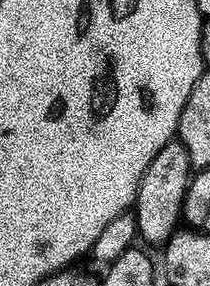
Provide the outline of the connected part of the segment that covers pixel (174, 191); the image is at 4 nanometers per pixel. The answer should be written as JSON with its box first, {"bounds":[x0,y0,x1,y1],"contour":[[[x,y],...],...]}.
{"bounds":[135,138,191,245],"contour":[[[174,138],[169,141],[167,146],[163,146],[163,150],[159,150],[159,154],[155,154],[151,166],[147,166],[147,170],[141,179],[141,184],[137,188],[135,201],[137,230],[140,239],[146,240],[146,242],[144,241],[146,245],[164,245],[165,241],[173,235],[178,227],[179,217],[183,212],[185,192],[189,188],[190,179],[191,165],[189,155],[181,141]]]}

